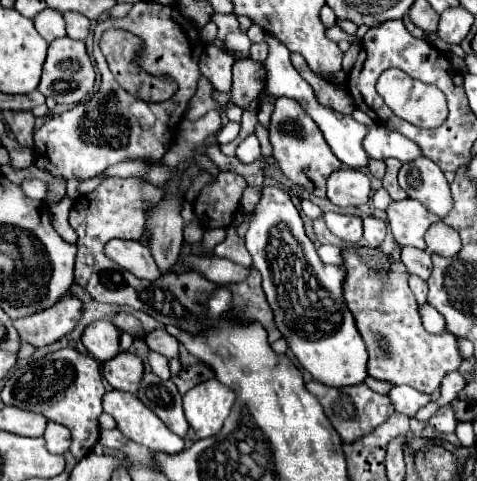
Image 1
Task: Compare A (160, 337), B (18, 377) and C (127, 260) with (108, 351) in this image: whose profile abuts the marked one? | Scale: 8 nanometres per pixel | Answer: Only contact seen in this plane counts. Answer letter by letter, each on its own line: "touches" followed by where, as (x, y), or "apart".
A: apart
B: touches (94, 357)
C: apart

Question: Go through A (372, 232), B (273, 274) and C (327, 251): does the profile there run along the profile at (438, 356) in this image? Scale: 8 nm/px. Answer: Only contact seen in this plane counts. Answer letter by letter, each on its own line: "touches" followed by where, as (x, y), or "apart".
A: touches (370, 247)
B: touches (354, 320)
C: touches (342, 256)

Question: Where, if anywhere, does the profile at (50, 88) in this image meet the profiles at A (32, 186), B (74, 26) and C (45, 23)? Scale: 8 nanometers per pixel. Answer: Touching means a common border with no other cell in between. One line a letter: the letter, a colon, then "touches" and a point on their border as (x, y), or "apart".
A: apart
B: touches (75, 38)
C: touches (57, 38)

